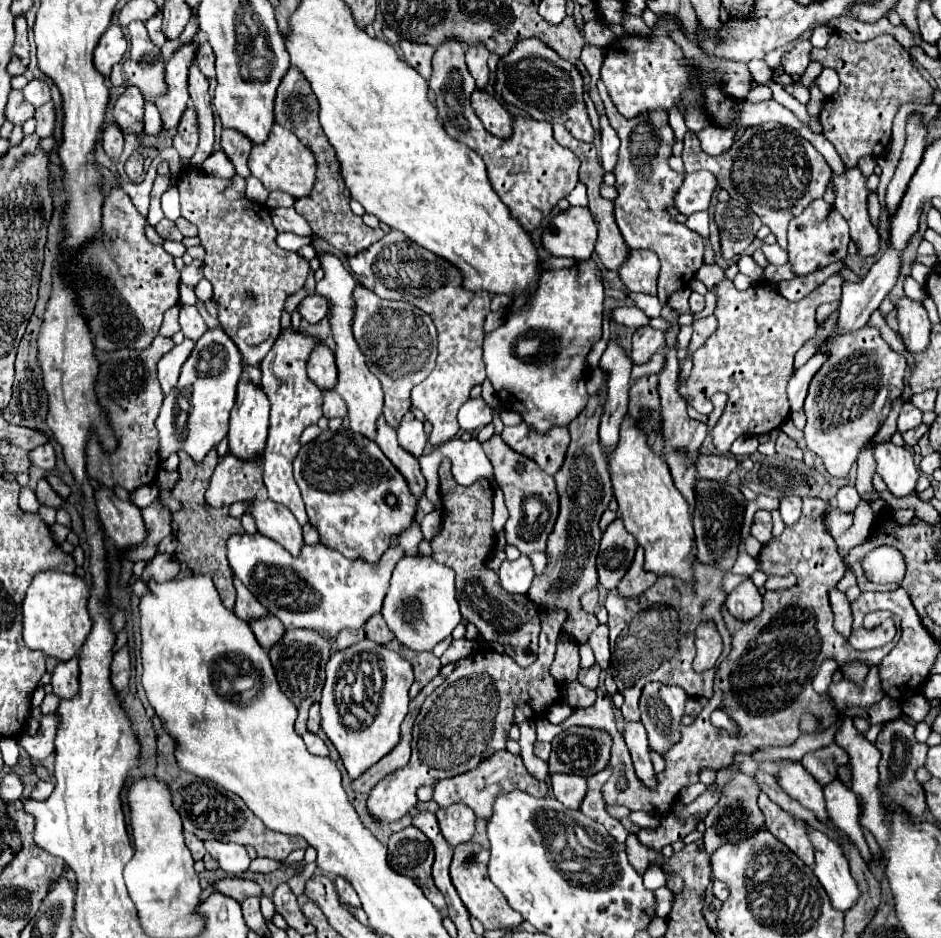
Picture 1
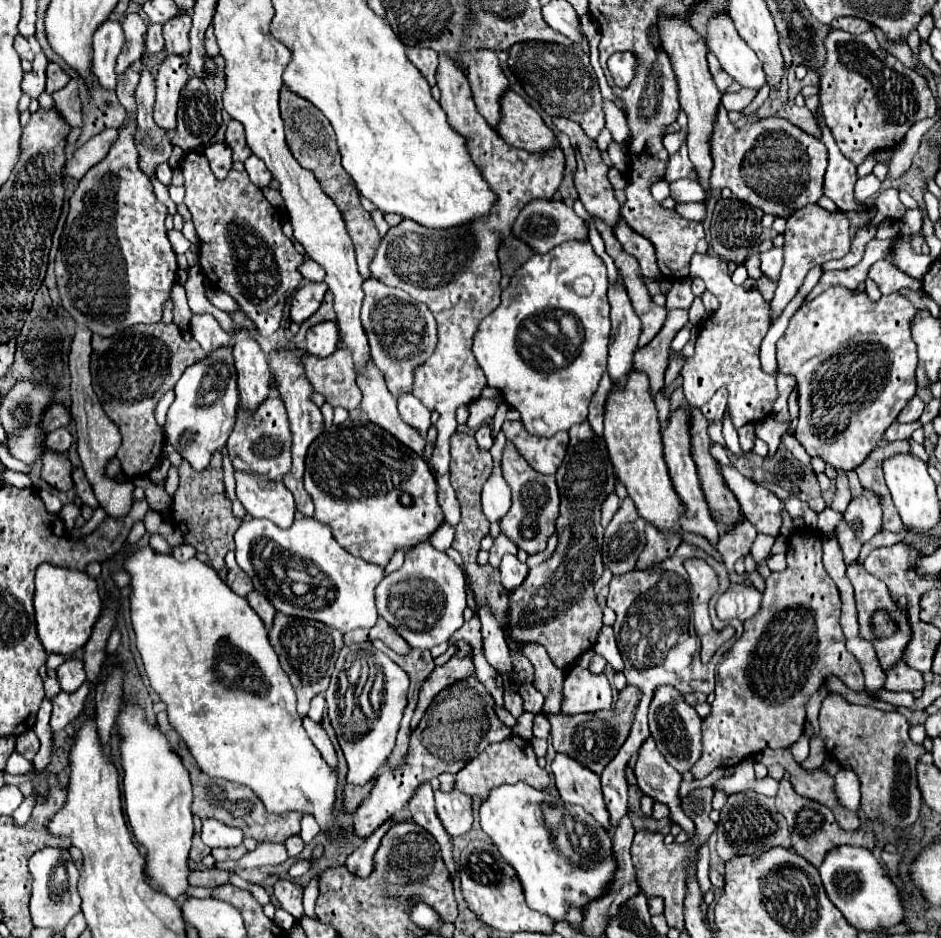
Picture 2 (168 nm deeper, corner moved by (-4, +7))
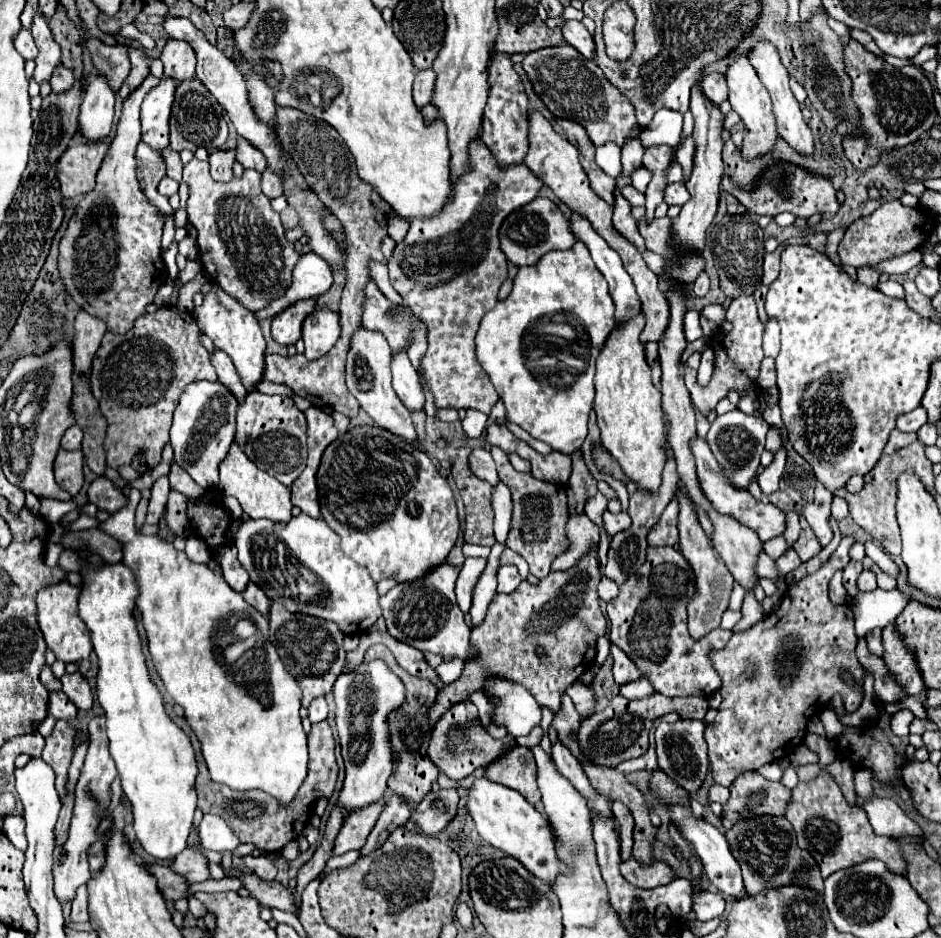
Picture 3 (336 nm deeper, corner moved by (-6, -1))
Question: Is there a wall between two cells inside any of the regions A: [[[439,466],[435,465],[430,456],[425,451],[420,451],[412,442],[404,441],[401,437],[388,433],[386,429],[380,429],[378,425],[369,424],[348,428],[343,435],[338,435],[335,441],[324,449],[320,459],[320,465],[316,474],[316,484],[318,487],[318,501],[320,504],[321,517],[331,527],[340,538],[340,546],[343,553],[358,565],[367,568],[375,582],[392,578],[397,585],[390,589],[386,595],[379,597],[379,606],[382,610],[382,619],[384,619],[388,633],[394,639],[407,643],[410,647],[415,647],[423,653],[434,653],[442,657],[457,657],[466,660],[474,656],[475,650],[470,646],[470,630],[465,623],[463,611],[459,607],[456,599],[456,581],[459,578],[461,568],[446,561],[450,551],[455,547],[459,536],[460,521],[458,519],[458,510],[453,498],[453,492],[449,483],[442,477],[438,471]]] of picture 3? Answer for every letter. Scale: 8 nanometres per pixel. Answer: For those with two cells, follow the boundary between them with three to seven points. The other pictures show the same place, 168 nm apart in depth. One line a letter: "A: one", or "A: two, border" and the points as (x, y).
A: two, border (445, 559), (419, 578), (397, 582)

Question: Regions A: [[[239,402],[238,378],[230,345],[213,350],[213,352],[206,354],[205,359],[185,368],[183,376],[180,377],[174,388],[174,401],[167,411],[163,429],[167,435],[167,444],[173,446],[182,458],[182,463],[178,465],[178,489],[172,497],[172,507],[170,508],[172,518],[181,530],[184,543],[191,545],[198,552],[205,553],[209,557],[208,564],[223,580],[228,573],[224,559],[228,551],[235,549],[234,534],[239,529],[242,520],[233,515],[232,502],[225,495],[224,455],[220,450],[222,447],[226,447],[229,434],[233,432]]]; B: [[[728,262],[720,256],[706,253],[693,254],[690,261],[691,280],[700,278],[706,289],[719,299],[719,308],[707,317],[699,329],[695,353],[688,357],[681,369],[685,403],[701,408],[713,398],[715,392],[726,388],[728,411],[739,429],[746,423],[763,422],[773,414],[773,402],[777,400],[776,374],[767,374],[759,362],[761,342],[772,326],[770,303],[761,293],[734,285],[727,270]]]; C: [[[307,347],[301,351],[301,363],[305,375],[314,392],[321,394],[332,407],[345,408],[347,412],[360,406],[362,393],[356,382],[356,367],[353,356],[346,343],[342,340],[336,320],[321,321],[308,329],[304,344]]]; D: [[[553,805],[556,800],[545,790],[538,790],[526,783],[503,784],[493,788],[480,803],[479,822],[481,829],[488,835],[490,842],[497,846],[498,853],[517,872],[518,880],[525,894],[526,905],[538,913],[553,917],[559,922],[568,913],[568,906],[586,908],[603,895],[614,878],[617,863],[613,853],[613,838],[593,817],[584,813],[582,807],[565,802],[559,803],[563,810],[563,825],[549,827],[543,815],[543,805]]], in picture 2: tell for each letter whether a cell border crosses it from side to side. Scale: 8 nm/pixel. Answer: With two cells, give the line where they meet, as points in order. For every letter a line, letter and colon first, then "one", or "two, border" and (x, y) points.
A: two, border (219, 451), (211, 456), (209, 463), (200, 471), (182, 459)
B: one
C: two, border (340, 335), (334, 351), (328, 356), (316, 356), (303, 350)
D: one

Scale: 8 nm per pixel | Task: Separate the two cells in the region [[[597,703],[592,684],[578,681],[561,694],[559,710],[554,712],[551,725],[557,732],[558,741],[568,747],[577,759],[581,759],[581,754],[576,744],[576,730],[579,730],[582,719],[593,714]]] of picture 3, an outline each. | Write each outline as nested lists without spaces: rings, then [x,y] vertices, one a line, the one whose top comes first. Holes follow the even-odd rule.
[[[578,681],[570,685],[564,692],[567,693],[568,697],[571,697],[577,713],[582,719],[593,714],[598,700],[592,684],[585,685],[582,681]]]
[[[567,693],[561,694],[561,704],[554,715],[551,725],[557,732],[558,741],[568,747],[577,759],[581,759],[580,750],[576,744],[576,730],[579,730],[582,718],[577,713],[577,709]]]

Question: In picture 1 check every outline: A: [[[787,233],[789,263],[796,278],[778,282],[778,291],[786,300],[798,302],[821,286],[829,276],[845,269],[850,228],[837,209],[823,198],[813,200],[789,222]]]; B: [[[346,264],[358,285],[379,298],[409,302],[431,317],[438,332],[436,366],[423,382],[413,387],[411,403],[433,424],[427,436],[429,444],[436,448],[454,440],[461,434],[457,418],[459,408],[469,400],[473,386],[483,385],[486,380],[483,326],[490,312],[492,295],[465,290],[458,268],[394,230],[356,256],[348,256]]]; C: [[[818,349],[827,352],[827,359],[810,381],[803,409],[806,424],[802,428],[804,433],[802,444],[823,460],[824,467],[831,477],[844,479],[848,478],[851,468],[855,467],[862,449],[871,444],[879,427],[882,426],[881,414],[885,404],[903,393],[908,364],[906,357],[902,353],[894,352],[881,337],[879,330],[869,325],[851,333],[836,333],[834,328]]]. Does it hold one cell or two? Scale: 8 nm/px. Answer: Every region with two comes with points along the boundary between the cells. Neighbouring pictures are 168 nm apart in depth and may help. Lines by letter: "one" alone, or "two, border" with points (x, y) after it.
A: two, border (843, 261), (834, 261), (827, 266), (796, 277)
B: one
C: one

